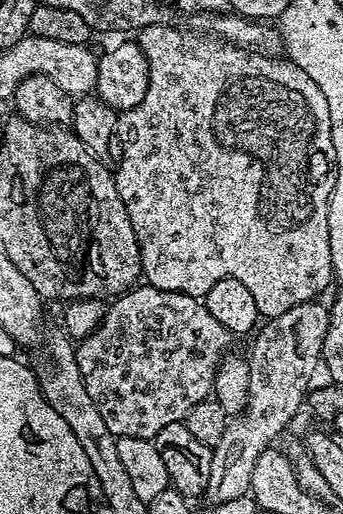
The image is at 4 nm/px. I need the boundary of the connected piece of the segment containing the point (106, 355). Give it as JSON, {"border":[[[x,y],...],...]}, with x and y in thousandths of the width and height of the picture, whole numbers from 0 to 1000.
{"border":[[[394,556],[312,597],[303,619],[268,650],[224,663],[216,695],[233,712],[233,735],[245,735],[257,774],[280,782],[292,813],[303,813],[303,829],[327,837],[332,850],[446,856],[478,829],[534,823],[560,790],[615,776],[636,706],[653,696],[647,675],[659,661],[665,650],[653,634],[606,611],[598,589],[580,578]]]}

